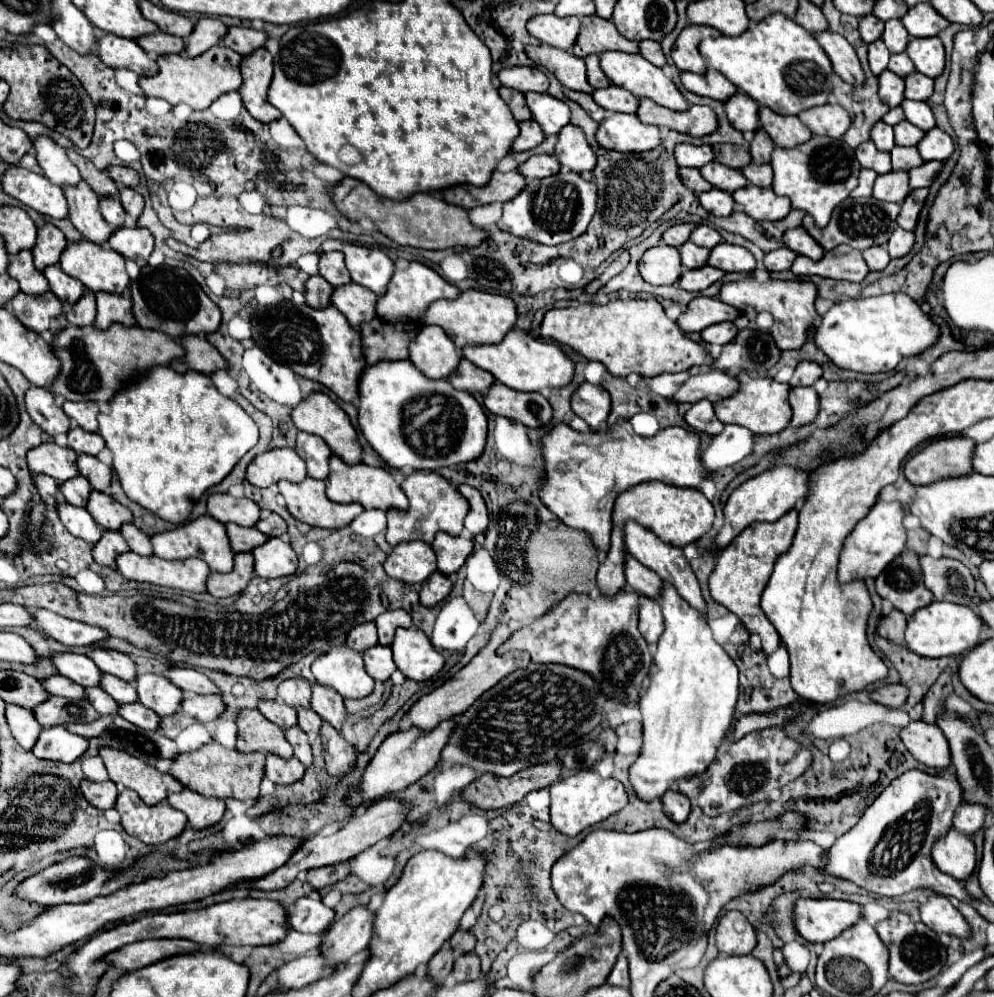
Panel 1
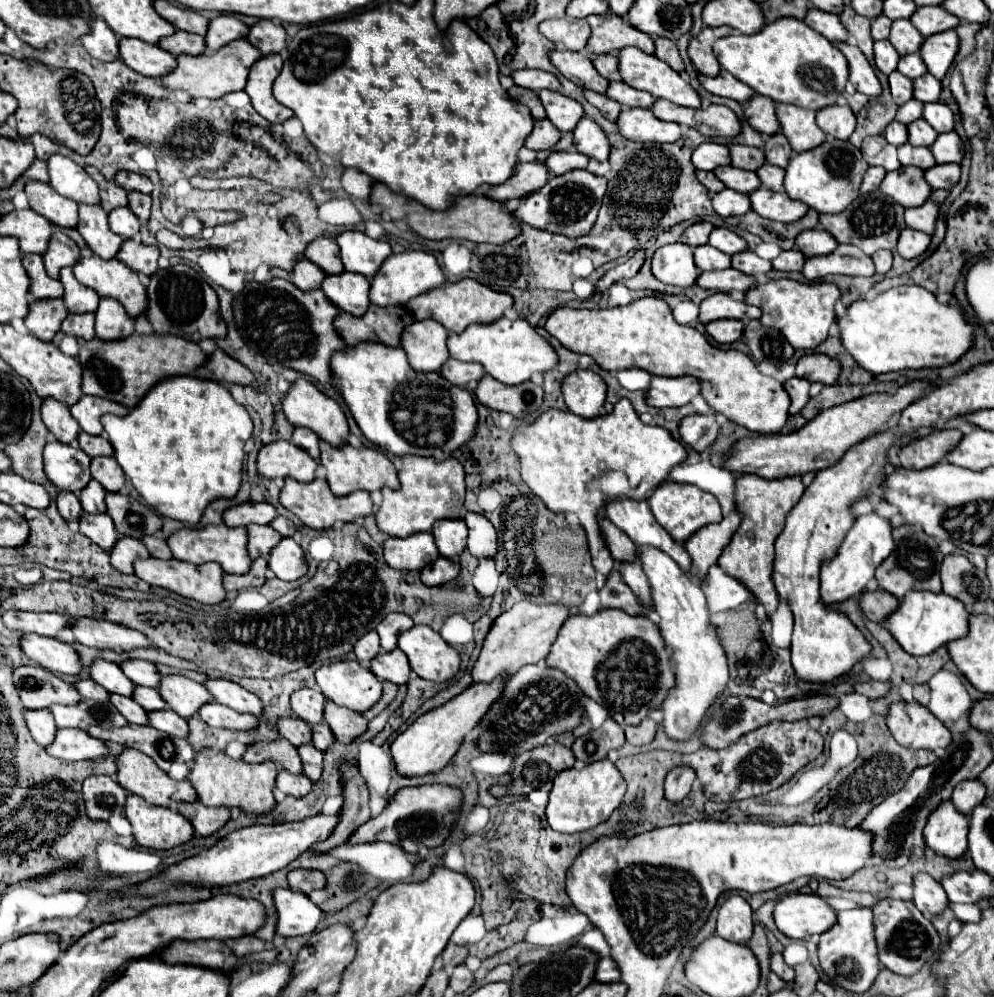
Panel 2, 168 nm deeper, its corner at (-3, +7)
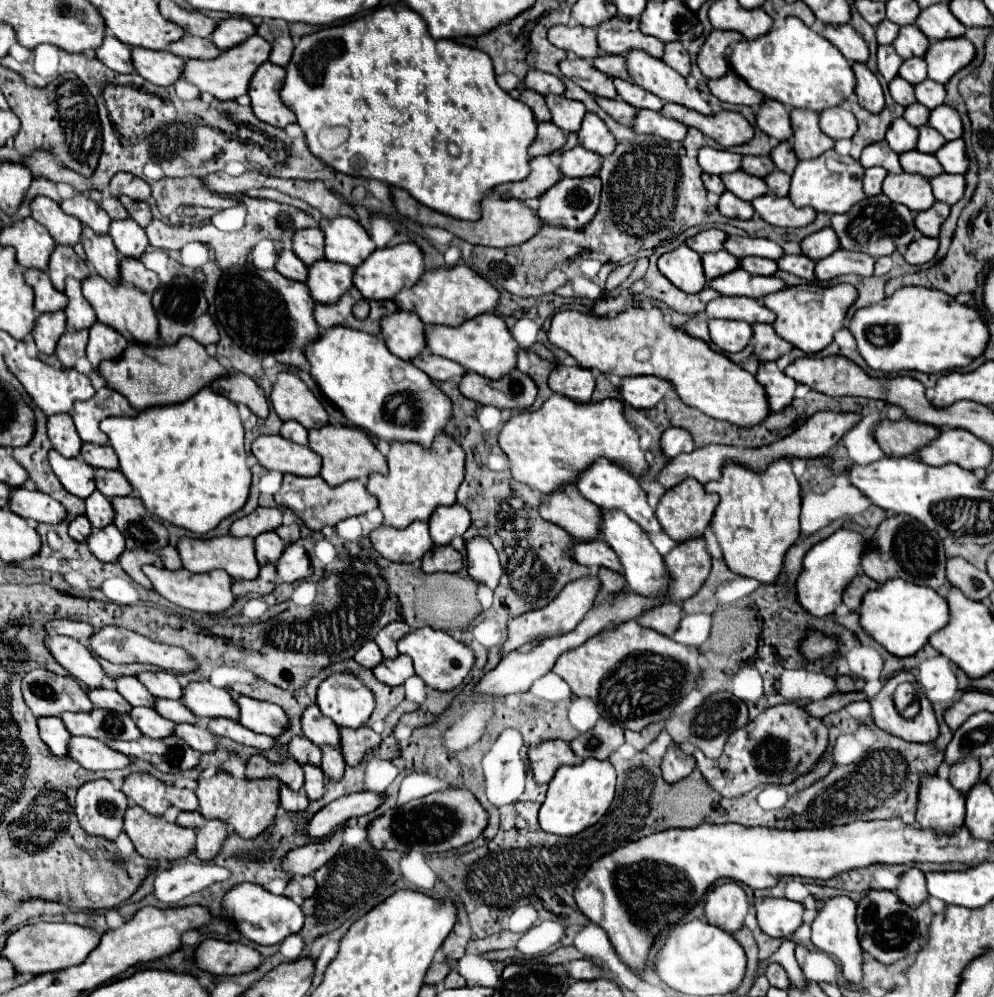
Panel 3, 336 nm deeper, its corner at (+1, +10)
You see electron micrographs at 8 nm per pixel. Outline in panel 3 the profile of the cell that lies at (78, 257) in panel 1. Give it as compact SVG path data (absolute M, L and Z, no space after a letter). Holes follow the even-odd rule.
M90 275L86 281L82 281L82 291L84 291L84 297L88 299L88 303L94 307L94 311L98 315L98 321L116 329L128 341L148 343L148 345L156 345L160 341L158 319L154 315L152 301L140 289L136 289L130 283L124 283L124 281L120 281L120 285L114 287L110 283L106 283L106 279L102 279L100 275Z

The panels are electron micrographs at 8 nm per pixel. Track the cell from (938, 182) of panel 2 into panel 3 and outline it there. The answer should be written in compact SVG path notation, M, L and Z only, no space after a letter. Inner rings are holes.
M942 173L942 175L934 177L934 179L930 179L930 185L934 189L936 201L944 201L948 205L954 205L964 195L966 179L964 179L964 175L948 175L948 173Z

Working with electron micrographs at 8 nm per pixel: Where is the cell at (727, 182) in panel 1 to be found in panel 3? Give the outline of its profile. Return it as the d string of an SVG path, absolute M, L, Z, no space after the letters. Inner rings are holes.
M734 171L722 175L722 181L730 193L734 193L742 201L752 201L758 195L768 193L768 185L760 177L752 177L746 171Z

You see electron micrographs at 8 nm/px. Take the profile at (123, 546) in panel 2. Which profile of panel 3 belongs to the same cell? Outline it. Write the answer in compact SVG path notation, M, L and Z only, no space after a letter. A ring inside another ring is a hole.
M126 549L122 555L120 555L120 567L142 587L146 589L154 589L152 583L148 581L148 577L142 573L142 565L156 565L156 567L162 567L162 561L156 553L150 553L150 551L130 551Z

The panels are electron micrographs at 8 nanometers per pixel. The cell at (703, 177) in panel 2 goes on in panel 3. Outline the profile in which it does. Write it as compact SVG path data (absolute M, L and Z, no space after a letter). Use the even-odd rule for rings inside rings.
M704 173L704 175L702 175L702 181L704 181L706 189L708 189L708 191L712 191L712 193L716 193L716 195L722 195L722 193L726 191L726 187L724 187L722 179L720 179L720 177L716 177L716 175L708 175L708 173Z

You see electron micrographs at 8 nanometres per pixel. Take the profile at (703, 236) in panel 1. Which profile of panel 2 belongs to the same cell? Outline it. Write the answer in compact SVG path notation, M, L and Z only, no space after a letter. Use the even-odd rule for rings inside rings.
M714 228L708 242L714 248L718 248L718 250L730 254L730 256L740 252L740 250L746 250L746 242L738 234L734 234L732 230L728 230L728 228Z

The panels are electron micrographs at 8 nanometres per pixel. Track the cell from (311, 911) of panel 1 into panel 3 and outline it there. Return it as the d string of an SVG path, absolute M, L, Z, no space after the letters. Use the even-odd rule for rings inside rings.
M240 883L234 885L222 899L222 917L230 921L236 931L258 945L278 945L288 935L298 933L304 925L304 913L302 909L284 895L272 895L260 885L252 883Z

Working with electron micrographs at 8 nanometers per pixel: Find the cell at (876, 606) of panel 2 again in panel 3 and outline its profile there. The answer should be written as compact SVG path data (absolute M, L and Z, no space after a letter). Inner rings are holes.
M860 573L860 575L856 575L856 577L848 583L848 587L844 589L842 601L844 601L844 605L846 605L850 611L856 611L856 609L860 607L862 595L864 595L866 591L870 591L870 589L876 589L876 587L878 587L876 581L868 579L868 575Z

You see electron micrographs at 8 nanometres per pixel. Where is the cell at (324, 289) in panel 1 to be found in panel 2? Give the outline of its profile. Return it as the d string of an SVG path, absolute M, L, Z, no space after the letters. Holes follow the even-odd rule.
M300 258L298 264L292 270L292 282L294 282L294 286L298 286L304 292L318 290L320 282L324 282L324 278L326 278L326 274L316 264L312 264L306 258Z

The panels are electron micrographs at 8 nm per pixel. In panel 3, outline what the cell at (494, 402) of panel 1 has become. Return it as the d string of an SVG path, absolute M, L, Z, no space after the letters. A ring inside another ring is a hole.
M514 369L498 381L490 381L476 373L466 373L458 383L464 397L498 409L528 409L536 399L536 385L530 375Z

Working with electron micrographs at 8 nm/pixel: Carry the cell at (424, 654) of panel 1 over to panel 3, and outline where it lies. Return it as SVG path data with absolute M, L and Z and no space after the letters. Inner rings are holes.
M422 627L402 637L398 641L398 651L412 657L416 675L422 677L428 687L438 689L438 691L452 691L454 687L458 687L466 679L466 675L470 673L476 661L476 655L468 645L456 641L450 633L436 631L432 627Z

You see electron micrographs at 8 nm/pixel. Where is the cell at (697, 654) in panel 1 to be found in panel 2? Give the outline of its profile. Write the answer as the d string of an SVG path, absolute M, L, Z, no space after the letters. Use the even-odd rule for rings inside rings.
M652 546L638 548L638 560L642 560L642 568L652 588L654 608L660 616L660 636L664 644L672 650L672 662L676 668L676 686L668 690L660 706L664 714L662 726L668 738L690 740L700 730L710 706L728 686L728 658L720 636L714 624L710 622L710 612L702 588L694 584L690 576L684 574L680 566L662 550L656 550Z

